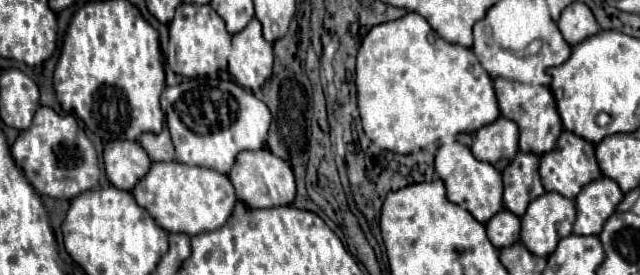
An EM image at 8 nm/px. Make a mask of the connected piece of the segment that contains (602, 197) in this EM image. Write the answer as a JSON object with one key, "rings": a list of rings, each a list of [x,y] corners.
{"rings":[[[600,177],[588,183],[576,197],[576,223],[574,233],[580,235],[598,235],[604,221],[616,211],[616,205],[622,201],[624,193],[616,181]]]}

